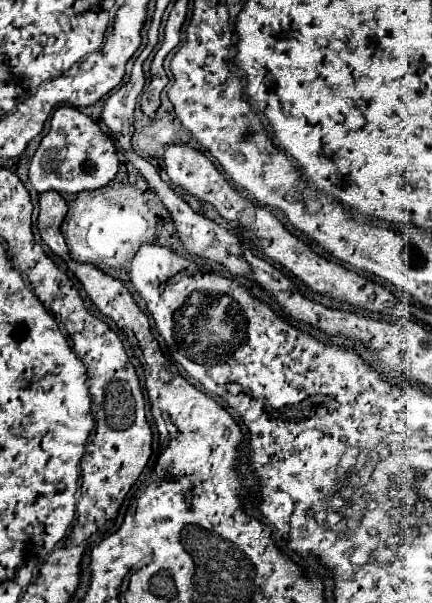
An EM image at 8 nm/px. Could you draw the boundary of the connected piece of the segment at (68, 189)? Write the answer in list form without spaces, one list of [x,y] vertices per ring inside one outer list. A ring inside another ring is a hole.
[[[61,106],[51,118],[51,130],[43,136],[29,166],[29,180],[41,194],[55,190],[59,194],[77,194],[83,190],[97,190],[107,186],[119,170],[117,148],[109,134],[97,122],[73,106]]]

